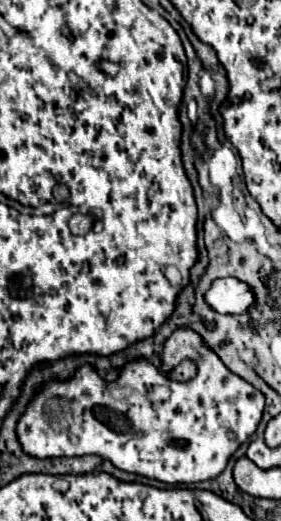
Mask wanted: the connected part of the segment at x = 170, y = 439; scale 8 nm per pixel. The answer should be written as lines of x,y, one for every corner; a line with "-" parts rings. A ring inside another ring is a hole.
203,344
201,360
197,360
197,376
189,382
173,382
165,378
151,362
141,360
127,364
121,378
107,382
91,366
81,366
73,380
51,382
27,406
17,422
17,436
29,456
57,458
57,456
85,456
99,454
119,470
155,478
165,484
193,484
211,480
223,472
231,454
243,444
259,426
265,396
243,378
225,368
219,356

